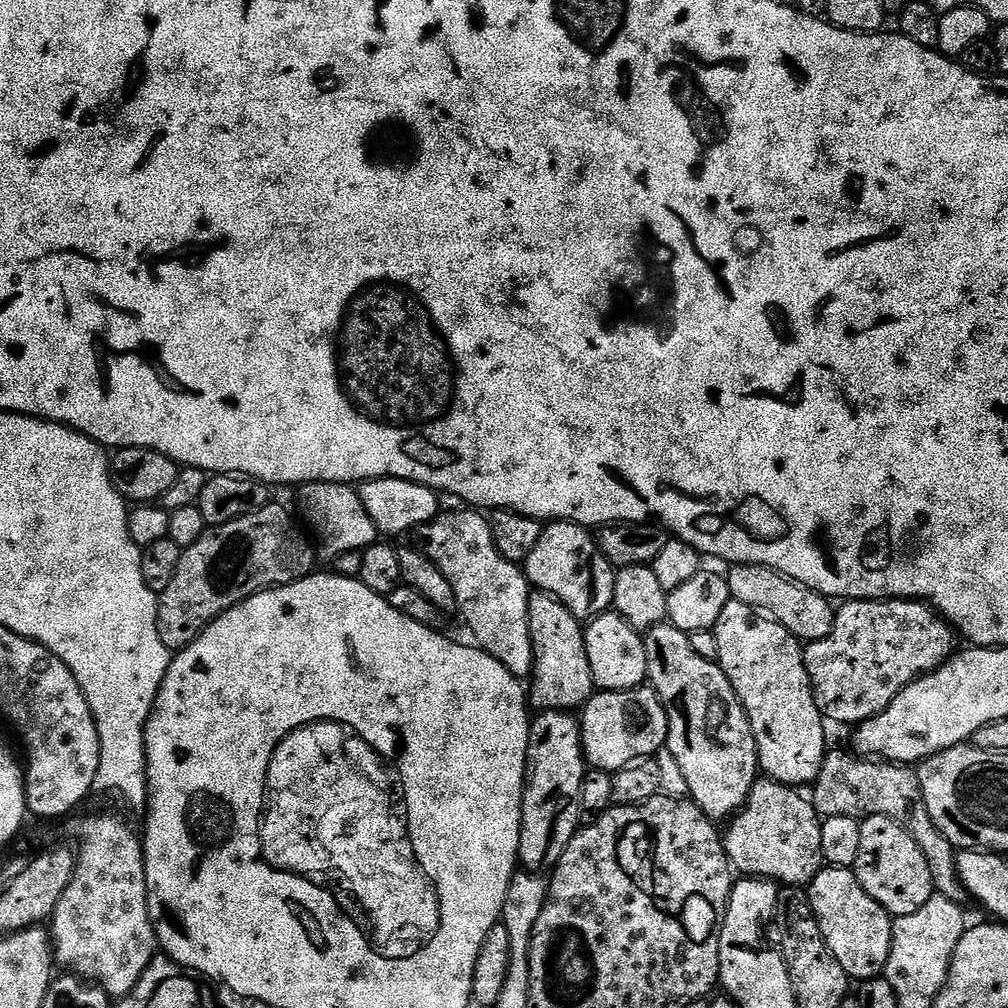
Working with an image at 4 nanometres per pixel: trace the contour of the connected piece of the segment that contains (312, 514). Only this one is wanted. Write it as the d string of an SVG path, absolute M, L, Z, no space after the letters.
M302 484L299 485L300 512L304 515L303 523L312 527L311 535L316 535L318 556L328 562L336 561L347 552L363 552L377 543L378 533L366 506L362 506L359 491L351 484Z

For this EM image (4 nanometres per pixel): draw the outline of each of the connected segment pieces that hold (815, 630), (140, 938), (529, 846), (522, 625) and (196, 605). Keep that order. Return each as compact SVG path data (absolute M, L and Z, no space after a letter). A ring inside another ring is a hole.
M733 564L727 570L726 579L732 599L746 602L746 606L786 626L786 630L790 630L790 634L794 634L797 640L811 642L832 633L836 608L829 597L761 564Z
M96 812L93 816L84 816L81 820L73 819L72 836L80 843L80 848L75 849L76 869L73 877L70 878L69 885L66 886L66 892L62 898L58 898L58 906L54 910L50 921L50 939L54 960L57 965L65 964L69 973L75 974L100 988L109 998L123 998L128 996L138 984L138 978L150 966L150 962L156 959L158 955L158 941L156 931L152 925L152 919L148 917L148 895L146 894L146 870L144 869L144 846L139 835L132 833L132 828L120 816L115 816L112 812Z
M541 711L540 716L531 721L528 729L528 775L524 782L522 798L522 818L520 819L519 863L529 872L547 873L556 867L562 858L570 838L581 827L580 791L586 771L584 747L580 737L580 722L572 712Z
M464 510L468 512L441 511L429 524L423 524L418 529L418 547L421 552L446 574L450 586L454 586L454 598L459 615L464 615L468 628L477 645L483 651L489 652L494 659L502 662L502 666L510 674L518 678L528 678L532 675L532 639L530 638L530 626L528 625L528 594L530 585L528 577L517 565L511 564L494 546L492 537L492 525L489 517L480 510Z
M269 502L262 510L254 510L254 514L246 514L234 522L209 527L202 538L194 542L194 546L183 549L178 571L174 573L170 586L166 586L166 590L158 596L158 638L162 638L168 651L175 654L181 648L190 646L190 642L197 640L205 628L223 612L249 600L254 594L265 592L268 588L281 588L303 576L313 575L314 548L309 537L300 533L301 525L297 524L292 521L292 516L286 509L279 508L276 502Z

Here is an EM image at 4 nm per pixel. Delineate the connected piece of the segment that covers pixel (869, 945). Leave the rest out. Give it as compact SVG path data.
M825 866L807 885L808 903L821 930L825 946L838 958L838 966L856 982L883 977L890 958L893 917L858 882L851 868Z

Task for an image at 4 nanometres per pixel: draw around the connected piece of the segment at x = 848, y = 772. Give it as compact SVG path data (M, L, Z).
M829 751L825 755L818 778L810 788L810 799L817 814L821 818L849 816L860 820L865 816L889 816L896 820L898 826L902 826L902 830L906 830L906 834L918 842L922 854L926 854L926 866L930 866L933 889L941 896L957 902L963 901L966 893L956 869L957 849L942 835L938 826L934 826L920 795L919 775L911 767L902 764L877 762L848 752Z

